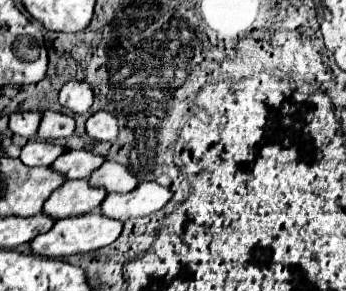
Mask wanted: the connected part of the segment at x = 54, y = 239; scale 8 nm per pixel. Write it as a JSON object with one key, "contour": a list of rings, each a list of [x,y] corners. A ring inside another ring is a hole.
{"contour":[[[95,209],[87,215],[57,219],[55,225],[47,233],[41,233],[33,241],[29,241],[29,247],[35,255],[43,255],[43,257],[65,257],[65,255],[75,255],[75,253],[89,253],[89,251],[97,251],[105,245],[111,245],[119,237],[121,229],[123,229],[123,221],[103,217]]]}

